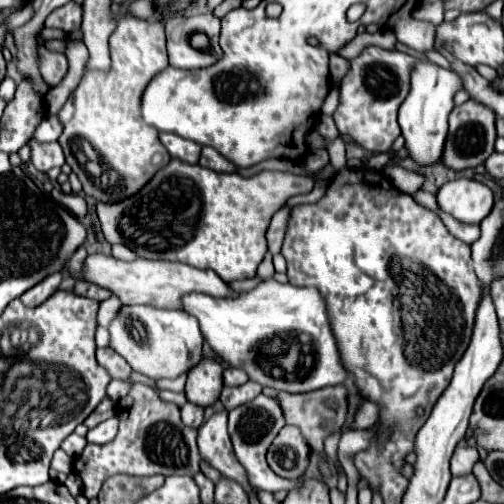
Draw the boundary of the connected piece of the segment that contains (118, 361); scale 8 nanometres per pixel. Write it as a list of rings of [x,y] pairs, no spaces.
[[[97,349],[97,361],[107,367],[107,371],[111,373],[113,379],[129,379],[129,373],[131,373],[131,367],[127,365],[127,361],[113,353],[113,349]]]

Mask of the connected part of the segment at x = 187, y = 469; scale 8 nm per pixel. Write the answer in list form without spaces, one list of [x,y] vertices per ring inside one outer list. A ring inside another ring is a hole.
[[[139,383],[131,385],[127,397],[117,403],[119,417],[119,433],[113,441],[105,445],[91,445],[83,449],[81,457],[75,459],[75,473],[83,481],[83,495],[87,499],[97,497],[103,481],[117,473],[127,475],[195,475],[199,471],[201,457],[197,457],[195,429],[181,425],[179,407],[173,403],[165,403],[159,399],[157,391]]]

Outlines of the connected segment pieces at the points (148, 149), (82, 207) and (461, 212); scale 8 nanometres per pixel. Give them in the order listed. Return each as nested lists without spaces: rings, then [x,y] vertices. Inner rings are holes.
[[[117,15],[117,21],[117,29],[109,37],[113,61],[109,73],[83,73],[79,87],[59,111],[63,123],[59,145],[63,147],[65,159],[83,183],[83,193],[99,203],[119,203],[137,195],[171,159],[159,141],[159,131],[141,119],[141,95],[145,87],[157,73],[169,67],[165,25],[127,15]],[[85,143],[93,151],[87,151]],[[91,155],[97,155],[101,167],[99,179],[91,177],[85,169]]]
[[[53,189],[50,193],[53,200],[62,204],[76,217],[81,218],[87,214],[88,206],[83,196],[80,194],[64,194],[59,189]]]
[[[455,179],[445,183],[437,193],[439,207],[463,223],[479,223],[493,207],[493,191],[471,179]]]

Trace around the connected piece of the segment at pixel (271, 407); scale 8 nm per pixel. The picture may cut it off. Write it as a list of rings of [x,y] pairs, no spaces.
[[[263,393],[259,397],[255,397],[253,401],[229,411],[229,437],[233,441],[235,455],[237,455],[239,463],[247,469],[249,483],[257,489],[277,493],[277,491],[291,491],[293,487],[299,485],[297,481],[285,481],[283,477],[277,477],[265,461],[265,453],[267,453],[269,445],[273,443],[273,437],[277,437],[277,433],[283,427],[285,427],[285,417],[283,417],[281,405],[275,399],[265,397]]]

